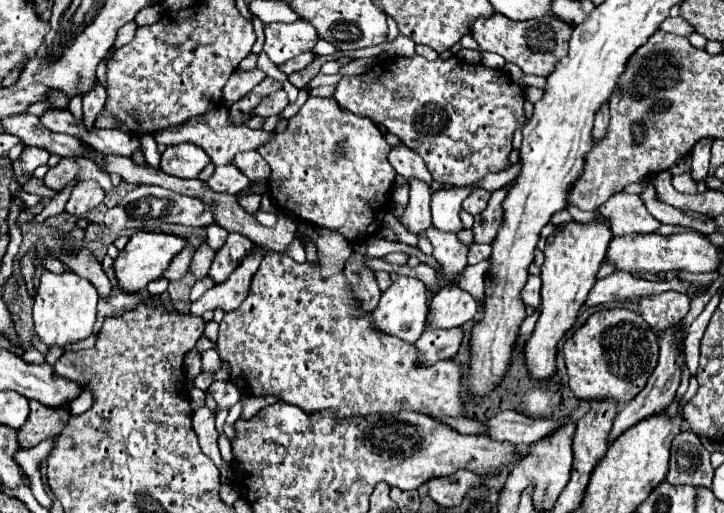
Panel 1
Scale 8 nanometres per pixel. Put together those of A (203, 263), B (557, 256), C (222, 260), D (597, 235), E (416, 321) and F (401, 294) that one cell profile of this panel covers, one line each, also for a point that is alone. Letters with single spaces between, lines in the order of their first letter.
A
B D
C
E F

